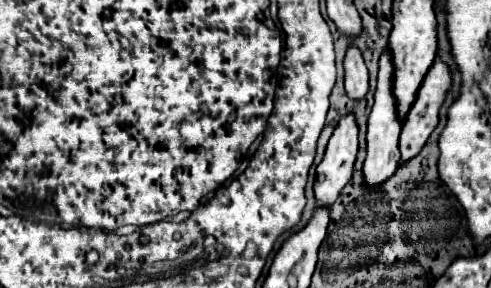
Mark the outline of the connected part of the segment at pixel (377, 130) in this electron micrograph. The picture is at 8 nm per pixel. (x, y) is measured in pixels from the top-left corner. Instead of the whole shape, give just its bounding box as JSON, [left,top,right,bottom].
[364,48,402,186]

